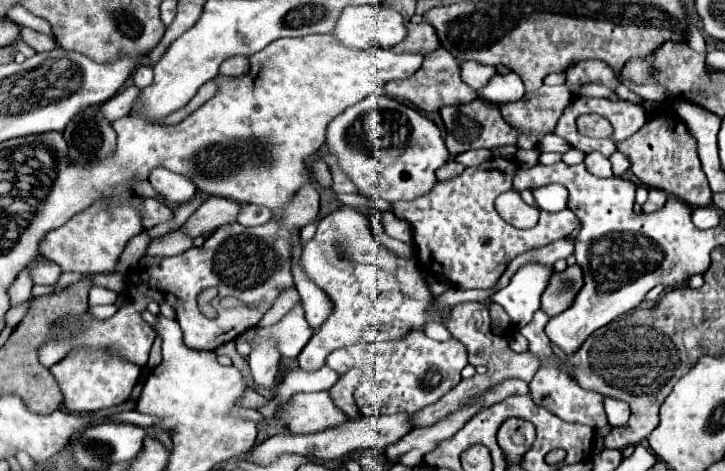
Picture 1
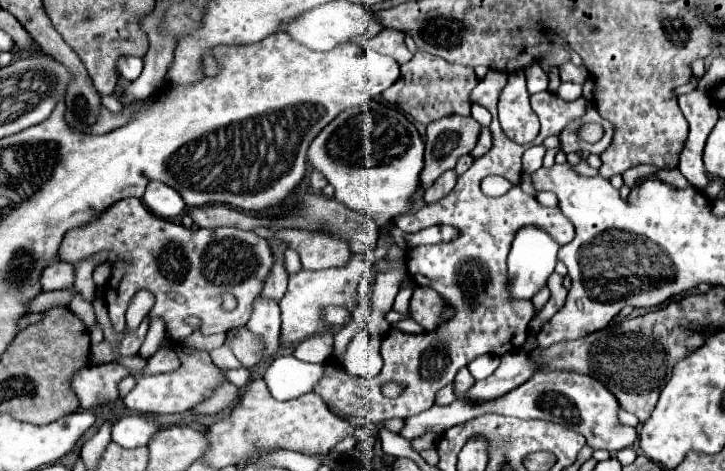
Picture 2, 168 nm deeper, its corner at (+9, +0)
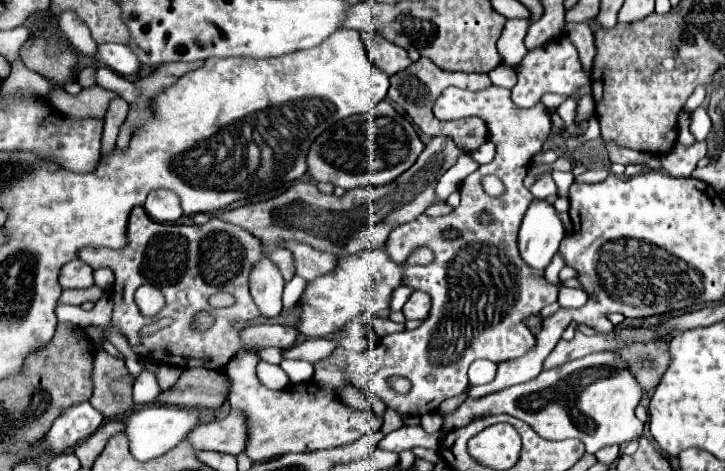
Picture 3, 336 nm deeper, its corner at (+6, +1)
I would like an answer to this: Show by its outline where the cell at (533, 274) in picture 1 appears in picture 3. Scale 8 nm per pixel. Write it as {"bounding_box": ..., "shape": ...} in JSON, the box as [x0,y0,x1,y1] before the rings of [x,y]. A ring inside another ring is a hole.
{"bounding_box":[518,200,564,270],"shape":[[[546,200],[532,202],[518,232],[518,250],[522,260],[534,270],[544,270],[558,252],[564,236],[564,226],[552,204]]]}

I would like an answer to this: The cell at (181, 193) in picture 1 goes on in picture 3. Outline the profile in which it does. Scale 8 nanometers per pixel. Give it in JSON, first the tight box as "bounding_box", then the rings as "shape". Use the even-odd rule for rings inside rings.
{"bounding_box":[144,188,182,222],"shape":[[[166,188],[152,190],[144,204],[146,214],[156,222],[176,222],[182,216],[180,198]]]}

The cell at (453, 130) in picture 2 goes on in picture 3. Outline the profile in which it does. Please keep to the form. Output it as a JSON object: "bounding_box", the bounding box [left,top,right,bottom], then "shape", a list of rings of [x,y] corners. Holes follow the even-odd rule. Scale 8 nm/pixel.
{"bounding_box":[218,136,466,258],"shape":[[[434,136],[426,144],[412,170],[406,170],[400,178],[396,178],[396,182],[388,186],[356,188],[338,198],[334,194],[322,194],[310,182],[298,182],[276,198],[258,204],[246,204],[234,210],[224,210],[218,214],[218,218],[236,224],[260,238],[266,244],[268,252],[278,248],[284,240],[298,240],[310,244],[316,250],[332,252],[336,254],[336,258],[342,258],[360,250],[380,248],[396,226],[424,214],[424,210],[436,202],[436,182],[448,168],[458,162],[462,154],[466,154],[466,150],[458,148],[452,138]]]}

